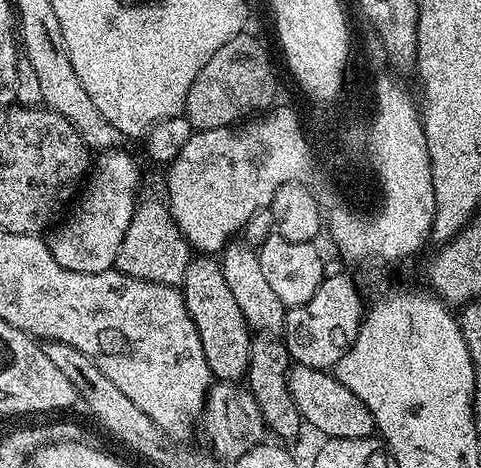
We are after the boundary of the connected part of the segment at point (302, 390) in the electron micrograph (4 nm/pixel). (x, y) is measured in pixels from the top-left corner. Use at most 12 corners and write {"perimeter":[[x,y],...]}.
{"perimeter":[[294,363],[285,383],[324,437],[370,439],[372,412],[332,373]]}

